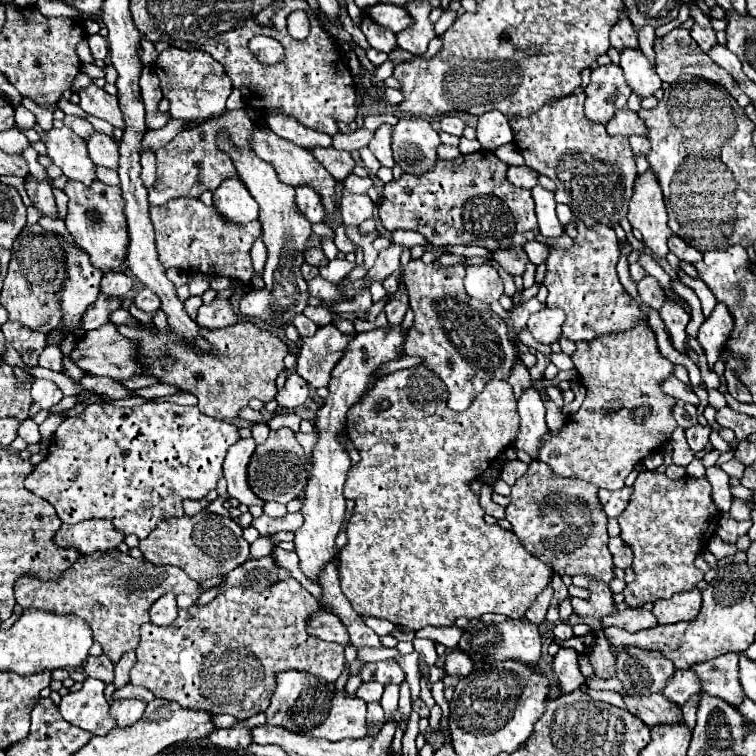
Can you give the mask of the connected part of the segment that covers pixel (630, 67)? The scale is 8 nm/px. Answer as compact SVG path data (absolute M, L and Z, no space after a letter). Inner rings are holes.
M625 48L621 52L619 66L623 68L625 80L631 84L633 92L639 94L641 98L653 96L653 92L661 88L661 80L655 74L653 64L643 56L641 50L637 50L637 48Z

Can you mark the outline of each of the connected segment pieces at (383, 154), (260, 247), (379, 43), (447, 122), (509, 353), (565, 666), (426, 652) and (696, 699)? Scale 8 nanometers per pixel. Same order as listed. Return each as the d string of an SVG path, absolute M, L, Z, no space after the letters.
M383 124L383 126L381 126L377 132L375 132L375 136L373 136L371 144L369 144L369 150L375 154L375 158L381 162L381 166L388 168L393 167L391 130L393 130L391 126Z
M261 238L253 244L251 258L253 258L253 274L261 274L263 266L265 266L265 258L267 258L267 250L265 250L265 244L261 242Z
M361 12L361 30L367 36L367 42L371 48L375 48L379 52L391 52L397 48L395 34L387 28L377 26L365 12Z
M443 116L441 118L441 130L447 132L447 134L461 136L463 128L465 128L465 122L461 118L457 118L457 116Z
M411 260L403 274L411 310L415 312L415 324L409 330L405 352L423 356L423 366L445 382L449 390L449 408L465 411L483 391L487 380L505 380L511 374L517 356L507 336L507 324L489 308L489 304L467 296L463 288L463 264L443 266L439 262L423 264L423 260Z
M571 648L559 650L559 654L553 658L553 672L559 678L563 692L579 690L585 682L583 674L579 672L579 666L577 666L577 652Z
M415 638L413 640L415 644L415 650L425 658L427 666L433 666L435 660L437 660L437 652L435 652L435 642L433 640L427 640L427 638Z
M696 694L689 698L689 700L682 707L682 714L684 722L693 729L696 724L696 711L698 704L701 700L701 696Z

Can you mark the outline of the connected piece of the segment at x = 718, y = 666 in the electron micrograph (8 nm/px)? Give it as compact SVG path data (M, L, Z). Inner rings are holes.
M723 654L715 660L707 660L703 664L693 664L691 670L701 680L701 690L709 696L717 696L729 704L739 704L743 700L743 688L737 680L737 658L739 654Z

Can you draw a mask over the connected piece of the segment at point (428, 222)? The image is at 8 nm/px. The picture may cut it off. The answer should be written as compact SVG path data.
M479 150L473 154L461 154L459 158L445 162L437 160L435 166L421 176L415 174L401 174L399 180L393 180L383 186L383 200L379 206L379 220L385 230L415 230L427 238L433 246L483 246L491 248L507 248L507 246L523 246L527 240L535 240L539 232L533 228L535 218L535 204L529 190L515 188L507 180L507 164L501 162L493 152Z

